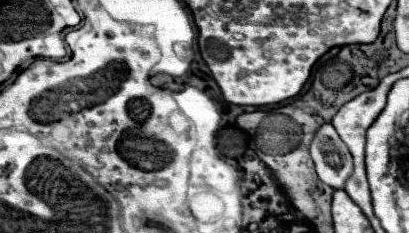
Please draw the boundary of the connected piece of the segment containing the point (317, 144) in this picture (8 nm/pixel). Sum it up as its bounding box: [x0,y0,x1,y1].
[310,123,354,189]

